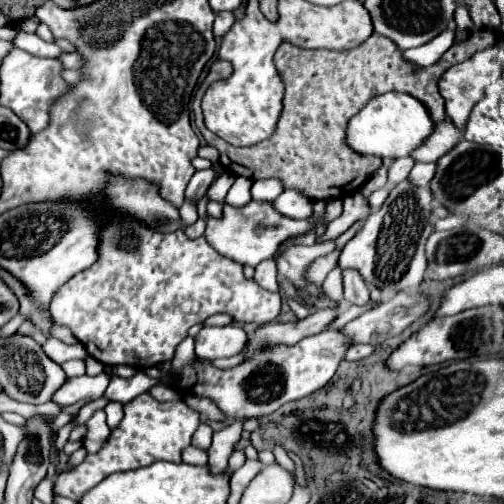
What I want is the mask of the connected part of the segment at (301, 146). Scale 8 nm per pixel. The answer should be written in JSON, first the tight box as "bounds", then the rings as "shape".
{"bounds":[194,30,494,200],"shape":[[[478,30],[464,42],[454,44],[434,66],[424,70],[410,66],[402,58],[402,52],[392,44],[392,40],[376,34],[352,50],[306,50],[290,42],[282,42],[276,50],[274,64],[280,72],[280,78],[284,78],[284,100],[276,130],[270,138],[248,148],[228,146],[206,128],[198,104],[200,94],[194,100],[194,122],[204,140],[208,144],[216,144],[222,154],[228,154],[230,158],[234,154],[242,158],[253,158],[255,167],[251,169],[254,173],[250,179],[277,178],[284,184],[284,190],[298,190],[310,200],[338,198],[338,192],[352,194],[358,190],[382,164],[380,157],[356,156],[344,144],[344,128],[348,120],[360,112],[368,100],[386,92],[404,92],[420,100],[428,108],[434,124],[440,124],[446,118],[442,96],[438,92],[440,76],[450,66],[460,64],[472,58],[476,52],[492,46],[494,34],[488,30]]]}

